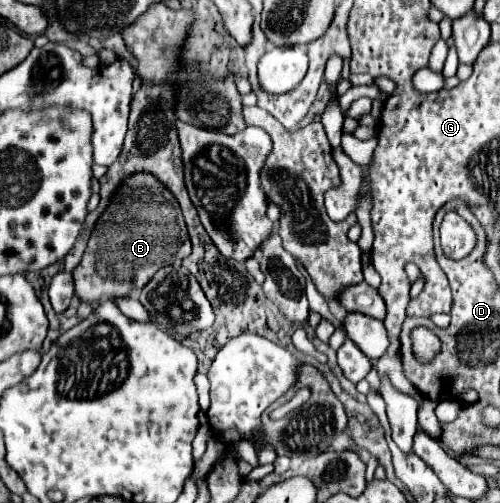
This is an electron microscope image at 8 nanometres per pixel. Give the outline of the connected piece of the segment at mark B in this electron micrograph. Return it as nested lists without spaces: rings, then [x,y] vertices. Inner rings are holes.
[[[135,172],[125,178],[97,218],[83,260],[73,272],[75,292],[85,302],[129,296],[135,288],[143,288],[159,268],[191,254],[189,234],[175,196],[149,172]]]

